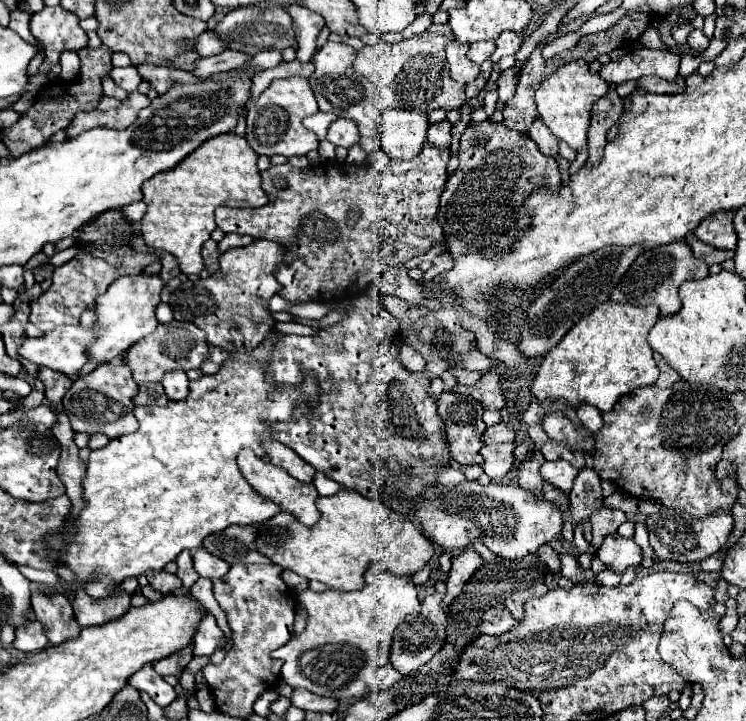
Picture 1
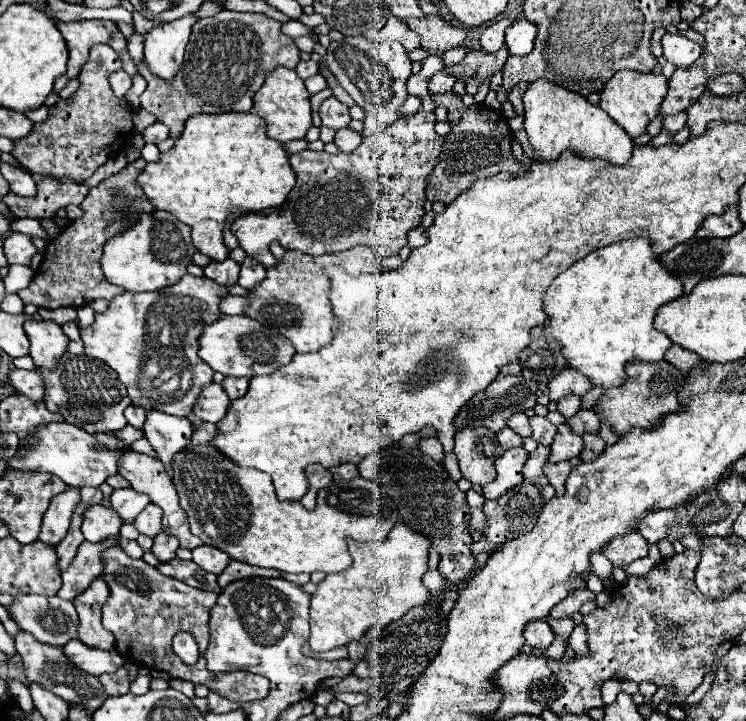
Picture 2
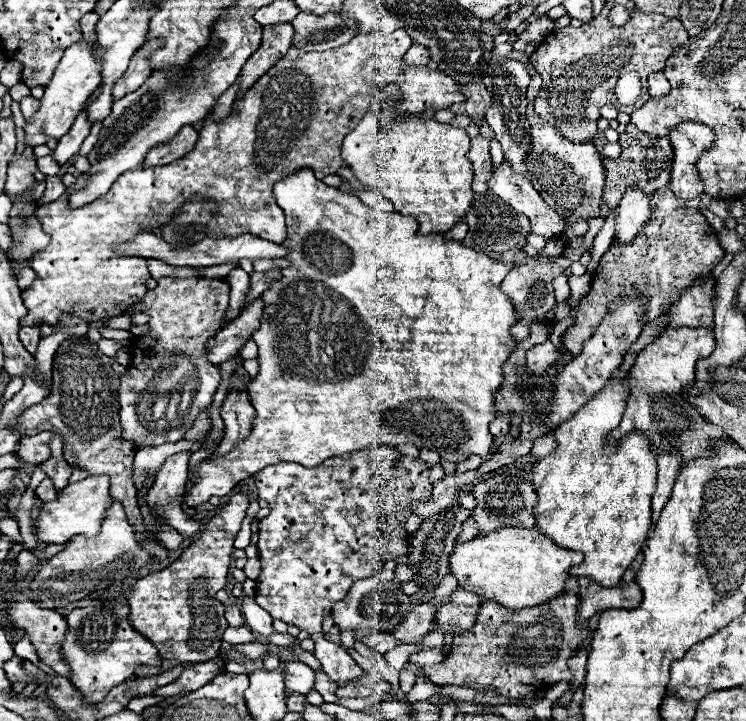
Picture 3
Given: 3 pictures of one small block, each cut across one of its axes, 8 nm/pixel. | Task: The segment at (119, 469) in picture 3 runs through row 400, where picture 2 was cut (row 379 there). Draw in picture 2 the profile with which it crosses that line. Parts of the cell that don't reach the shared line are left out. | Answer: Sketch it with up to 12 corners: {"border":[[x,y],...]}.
{"border":[[64,354],[40,370],[44,404],[90,434],[118,432],[132,404],[118,374]]}

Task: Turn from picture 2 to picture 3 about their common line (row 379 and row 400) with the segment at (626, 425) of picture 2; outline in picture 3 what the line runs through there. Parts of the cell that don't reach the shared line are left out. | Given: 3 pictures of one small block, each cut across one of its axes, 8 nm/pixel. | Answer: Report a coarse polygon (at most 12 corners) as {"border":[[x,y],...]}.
{"border":[[708,328],[646,346],[628,374],[616,444],[642,430],[682,464],[730,440],[680,396],[714,350]]}

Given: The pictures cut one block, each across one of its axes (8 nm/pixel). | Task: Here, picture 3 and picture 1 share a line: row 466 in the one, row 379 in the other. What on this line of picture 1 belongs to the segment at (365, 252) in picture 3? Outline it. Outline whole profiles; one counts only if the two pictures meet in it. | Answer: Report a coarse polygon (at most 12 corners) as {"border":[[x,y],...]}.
{"border":[[230,356],[90,452],[48,540],[90,598],[278,504],[240,476],[312,406]]}

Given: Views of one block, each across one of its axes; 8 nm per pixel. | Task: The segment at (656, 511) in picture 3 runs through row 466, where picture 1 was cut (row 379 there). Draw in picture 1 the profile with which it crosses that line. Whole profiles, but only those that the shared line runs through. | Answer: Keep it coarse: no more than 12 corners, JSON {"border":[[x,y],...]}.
{"border":[[654,354],[660,378],[658,388],[670,388],[680,380],[678,372],[664,362],[660,354]]}

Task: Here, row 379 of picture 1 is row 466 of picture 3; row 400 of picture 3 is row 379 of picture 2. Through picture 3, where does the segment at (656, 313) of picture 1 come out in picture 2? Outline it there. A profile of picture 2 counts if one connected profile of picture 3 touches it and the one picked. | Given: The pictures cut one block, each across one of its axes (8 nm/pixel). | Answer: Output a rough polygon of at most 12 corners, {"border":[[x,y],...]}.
{"border":[[646,238],[586,254],[546,290],[546,338],[592,386],[672,346],[682,282]]}

